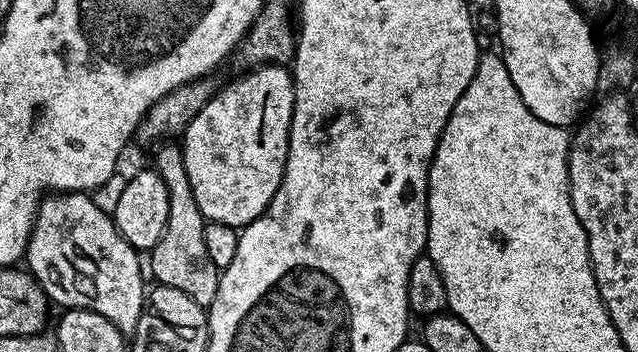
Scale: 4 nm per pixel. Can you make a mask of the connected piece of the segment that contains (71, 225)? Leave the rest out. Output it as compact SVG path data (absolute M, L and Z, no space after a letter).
M55 192L39 203L39 211L27 245L25 266L54 305L56 302L59 308L97 312L105 316L105 320L117 324L123 335L131 336L141 320L145 305L145 283L141 276L139 256L140 251L134 250L119 235L114 217L101 212L90 193Z

